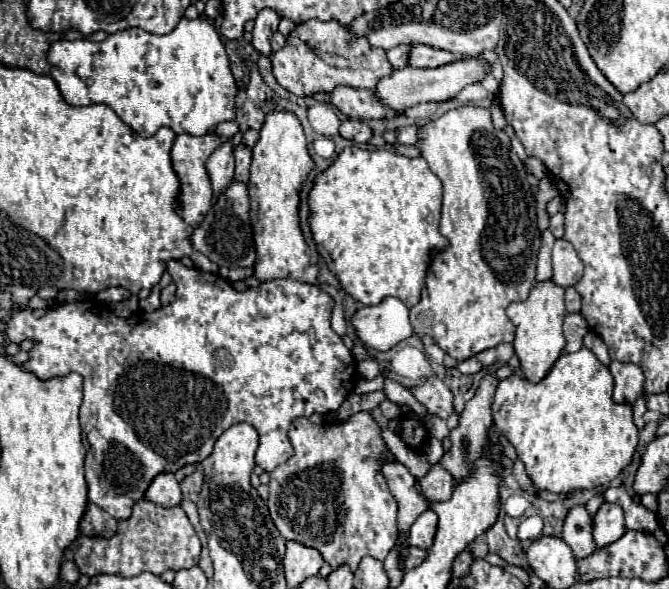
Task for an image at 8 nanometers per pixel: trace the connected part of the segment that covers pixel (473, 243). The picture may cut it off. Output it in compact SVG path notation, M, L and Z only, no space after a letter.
M462 105L446 111L418 129L416 147L444 185L440 233L448 239L448 247L430 253L424 291L420 301L410 307L410 323L416 335L433 337L450 357L462 361L502 341L514 341L516 327L506 317L506 307L510 301L524 301L536 281L540 229L534 193L526 181L526 167L510 145L510 137L492 125L490 109Z

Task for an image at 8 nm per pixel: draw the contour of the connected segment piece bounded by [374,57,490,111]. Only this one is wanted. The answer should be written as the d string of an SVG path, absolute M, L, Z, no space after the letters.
M462 57L462 59L454 61L454 63L446 63L446 65L440 65L440 67L426 67L426 69L416 69L416 67L408 65L404 69L394 71L392 75L380 79L376 89L374 89L374 95L388 109L406 111L408 107L414 107L418 103L428 103L428 101L440 103L440 101L452 99L466 85L482 81L488 71L490 71L490 65L486 61L482 61L482 59L478 59L478 57Z

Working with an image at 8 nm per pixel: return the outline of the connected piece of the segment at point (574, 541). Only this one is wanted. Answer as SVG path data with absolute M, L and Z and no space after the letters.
M574 505L564 519L562 539L570 545L576 559L586 559L598 549L592 531L594 531L594 517L586 511L584 505Z

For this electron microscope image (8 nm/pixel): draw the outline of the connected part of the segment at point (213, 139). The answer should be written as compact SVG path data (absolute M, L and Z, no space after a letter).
M182 133L182 135L176 137L176 141L172 145L172 167L174 167L174 171L178 175L178 181L180 181L180 195L178 195L176 213L190 225L200 225L204 215L210 211L214 191L212 191L212 185L210 185L204 163L220 143L222 143L222 139L216 137L214 133L208 133L208 135L202 135L202 137Z

